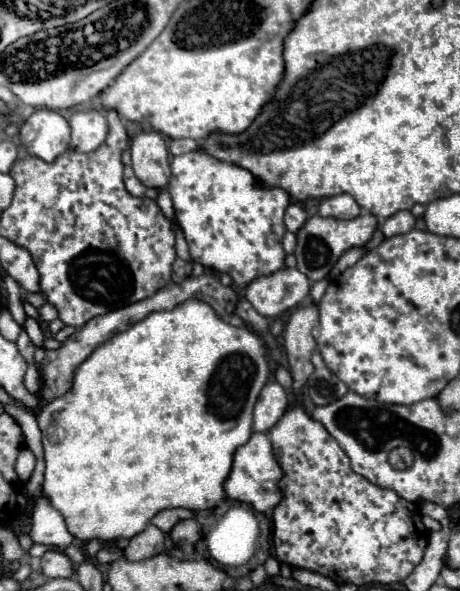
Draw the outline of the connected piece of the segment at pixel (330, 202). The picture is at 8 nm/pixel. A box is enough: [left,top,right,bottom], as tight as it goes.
[318,194,360,218]

